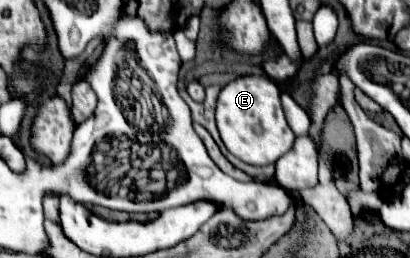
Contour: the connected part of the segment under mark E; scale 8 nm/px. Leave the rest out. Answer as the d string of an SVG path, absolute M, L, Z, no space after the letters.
M243 76L229 82L217 100L217 128L225 148L239 160L253 166L275 164L289 148L293 146L295 134L291 132L281 100L281 92L277 84L261 76Z

